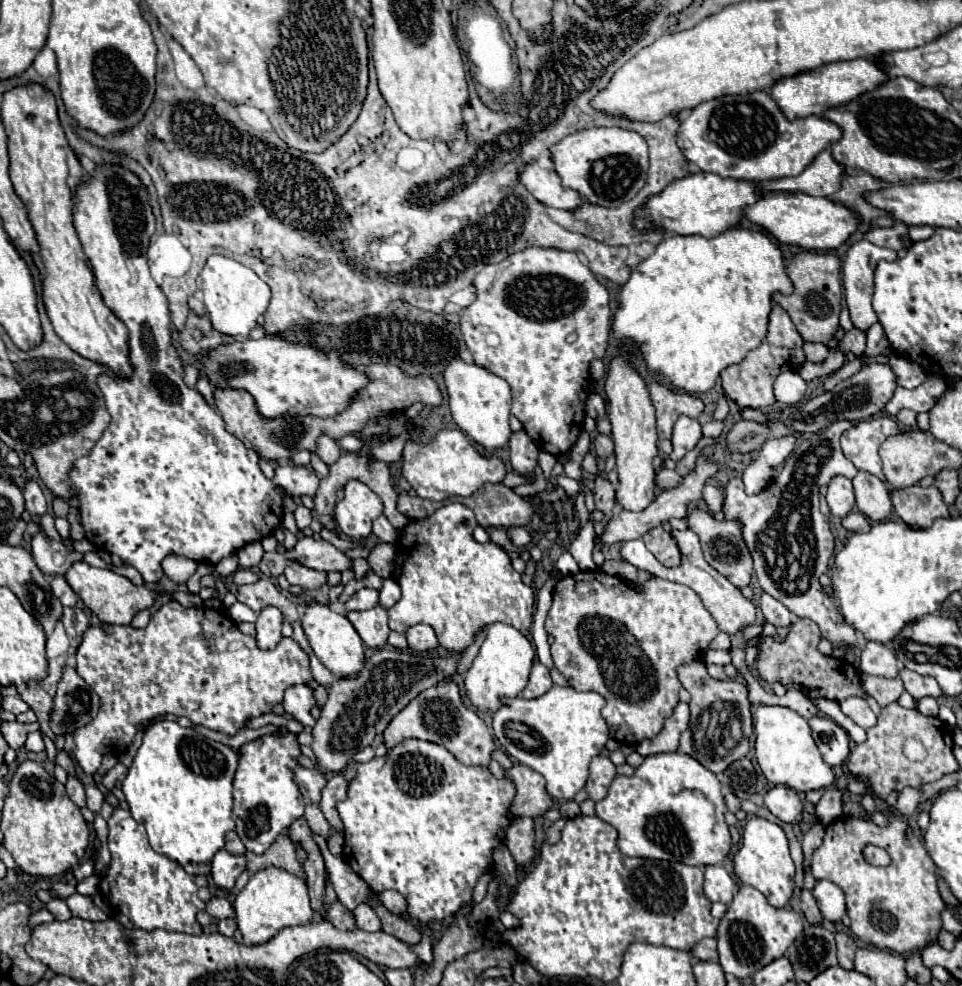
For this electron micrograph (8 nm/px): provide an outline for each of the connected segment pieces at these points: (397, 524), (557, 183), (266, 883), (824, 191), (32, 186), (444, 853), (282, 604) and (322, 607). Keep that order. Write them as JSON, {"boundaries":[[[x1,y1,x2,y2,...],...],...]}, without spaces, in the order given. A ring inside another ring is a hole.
{"boundaries":[[[340,450,340,458,330,466,330,474,326,476,326,478,322,478,320,480,320,488,318,488,318,492,316,492,316,496,314,496,314,510,318,512,318,518,320,518,320,522,322,522,322,526,326,526,326,528,330,528,330,530,334,530,334,522,332,522,332,512,334,512,334,504,336,504,336,492,338,492,338,488,342,488,350,478,354,478,354,480,360,480,360,482,364,482,374,494,378,494,380,496,380,500,382,500,382,504,384,504,384,516,390,520,390,524,394,526,394,528,404,528,406,524,408,524,408,518,406,516,402,516,398,510,396,510,396,498,398,498,398,492,396,492,396,488,392,486,392,482,390,482,390,472,388,472,388,466,384,464,384,462,380,462,380,460,376,460,376,458,372,458,372,456,368,456,368,454,360,454,360,452,348,452,348,450]],[[536,162,524,166,520,180,546,206,574,210,578,208,578,204,586,202,582,200,582,196,578,196,578,192,574,192,572,188,566,188,562,184,562,178,556,172,544,170]],[[268,866,250,876,244,890,236,896,234,910,236,910,236,924,244,936,246,946,264,944,278,930,286,926,300,926,312,920,312,908,308,900,306,882,300,876,276,866]],[[830,150,820,152,814,162,794,178,778,178,760,182,760,190,764,192,804,192,810,196,830,196,842,188,842,180,846,178,846,168,832,158]],[[38,84,12,88,4,94,2,122,8,134,10,180,18,198,24,202,28,220,36,232,40,258,44,264,42,300,56,334,84,358,104,364,116,376,130,376,132,366,128,364,128,330,102,302,72,222,74,194,66,184,68,140,58,122,52,92]],[[402,740,392,750,388,750,386,756,372,758,366,764,358,764,358,774,348,786,348,798,338,804,338,812,340,812,340,818,344,822,342,858,352,866,354,872,358,872,368,882,368,886,374,892,382,892,382,890,388,890,388,888,398,890,408,900,408,914,412,918,416,918,418,922,424,924,428,920,442,920,446,916,452,916,462,904,472,900,472,890,474,890,474,884,476,884,478,876,492,868,492,850,502,842,504,832,506,832,508,824,512,822,512,818,506,816,506,810,508,810,512,798,514,798,514,786,508,778,496,780,488,772,488,768,480,768,480,766,468,768,468,766,460,764,446,748,442,748,438,744,424,742,424,740]],[[260,578,258,582,244,584,244,586,234,586,232,584,230,590,236,594,236,598,240,602,244,602,246,606,250,606,254,612,260,612,264,606,272,604,272,606,280,608,280,612,284,614,286,622,298,620,296,604,292,600,288,600,270,578]],[[310,600,306,604,306,612,302,616,302,628,310,642,310,648,318,656,318,660,338,678,352,678,360,672,364,666,364,644,356,632,356,628,350,624,350,620,342,614,336,614,330,610,328,604]]]}

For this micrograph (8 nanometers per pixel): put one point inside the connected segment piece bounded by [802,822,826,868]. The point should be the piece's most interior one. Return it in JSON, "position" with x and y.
{"position":[813,838]}

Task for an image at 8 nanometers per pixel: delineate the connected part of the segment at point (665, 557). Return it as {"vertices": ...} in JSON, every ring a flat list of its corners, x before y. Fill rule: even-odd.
{"vertices":[[662,526,652,528,646,536,642,536,642,540,662,566,674,568,680,564,680,550,676,546,676,540,668,532,664,532]]}

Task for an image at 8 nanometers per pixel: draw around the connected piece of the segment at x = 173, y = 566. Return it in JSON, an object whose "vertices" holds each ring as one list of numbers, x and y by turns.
{"vertices":[[170,554,162,560,162,570,164,574,174,582,187,582,187,580,196,572,197,562,184,558,184,556,176,556]]}

